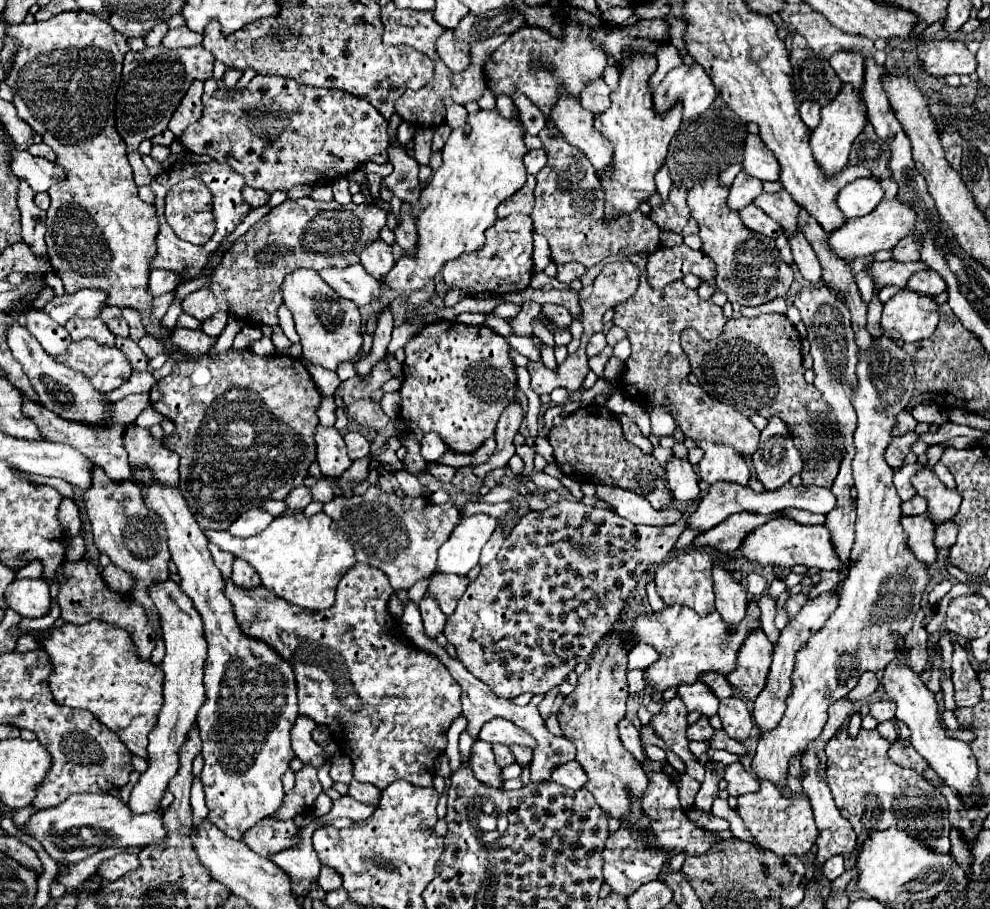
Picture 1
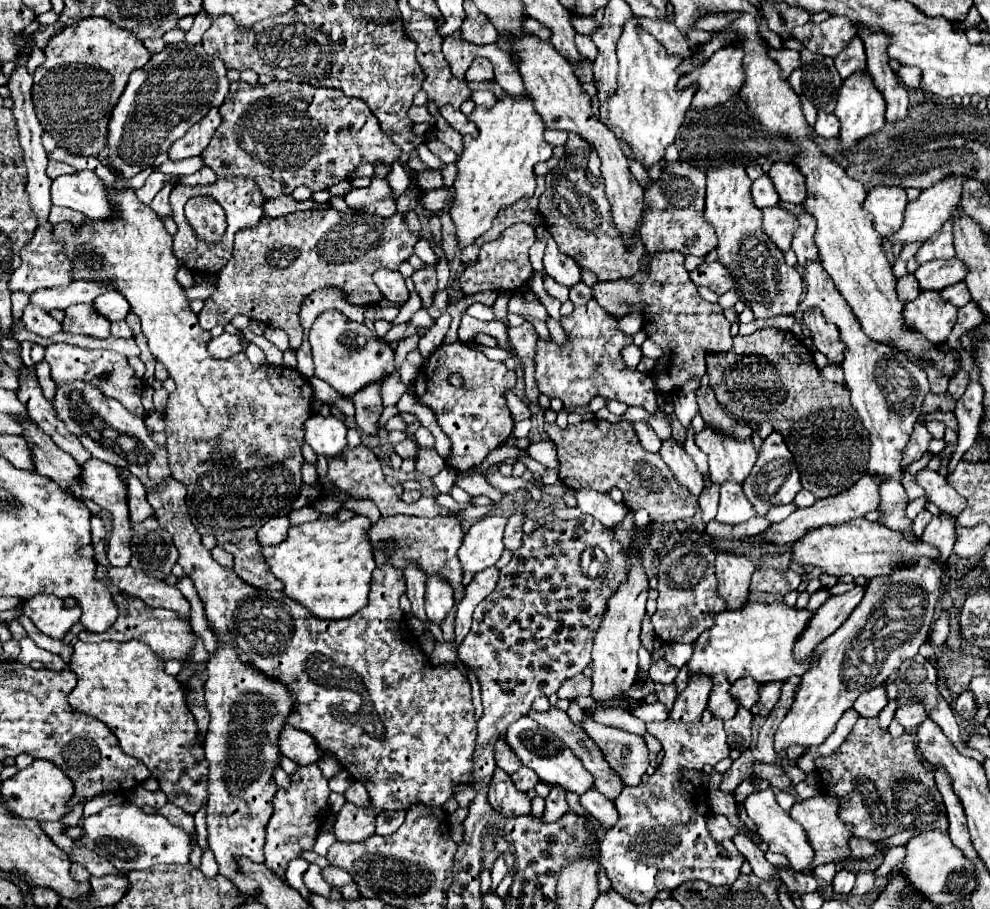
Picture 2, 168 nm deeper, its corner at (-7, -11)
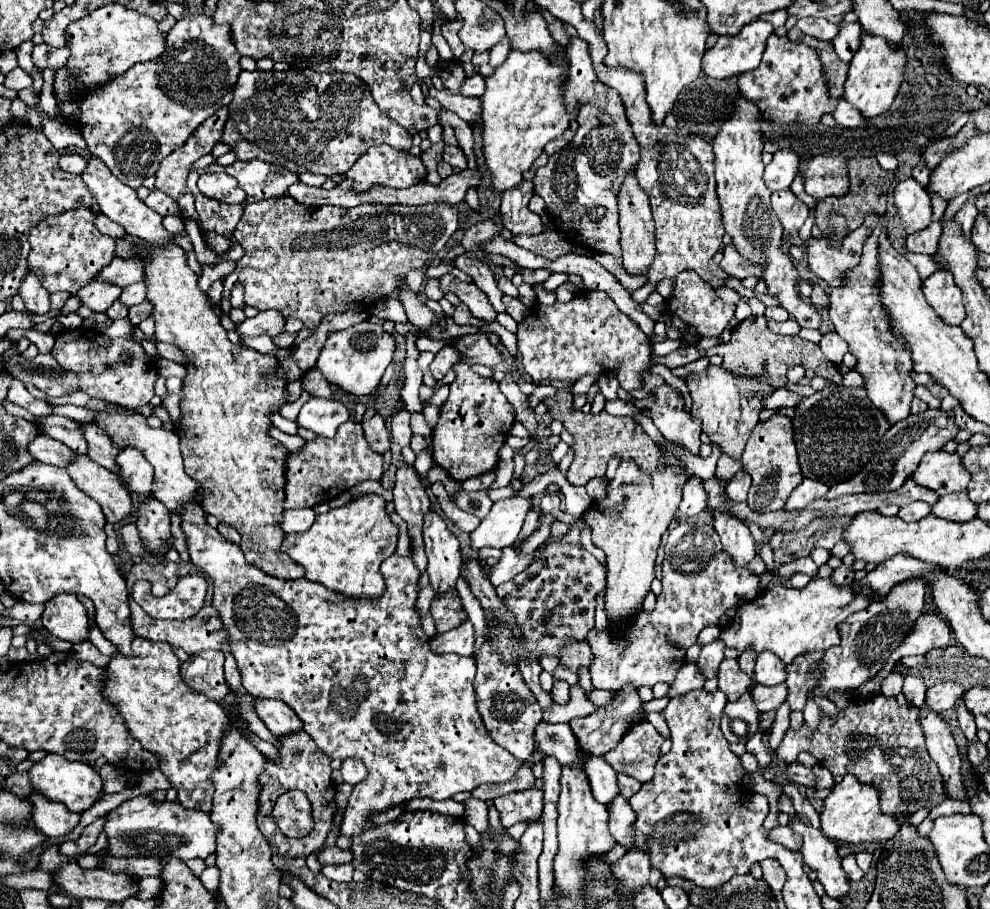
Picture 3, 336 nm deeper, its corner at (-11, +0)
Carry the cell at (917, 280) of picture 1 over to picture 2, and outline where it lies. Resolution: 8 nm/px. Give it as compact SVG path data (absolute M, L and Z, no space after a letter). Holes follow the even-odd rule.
M965 282L953 284L951 288L945 288L945 290L941 292L941 298L947 300L947 302L951 302L951 304L955 304L957 308L965 306L967 302L971 302L971 294L969 294L969 288L967 288Z

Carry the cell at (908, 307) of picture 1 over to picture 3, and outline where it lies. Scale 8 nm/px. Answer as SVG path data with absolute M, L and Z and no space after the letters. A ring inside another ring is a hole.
M935 271L929 279L923 281L923 295L935 313L947 325L959 325L965 317L961 289L955 285L949 271Z

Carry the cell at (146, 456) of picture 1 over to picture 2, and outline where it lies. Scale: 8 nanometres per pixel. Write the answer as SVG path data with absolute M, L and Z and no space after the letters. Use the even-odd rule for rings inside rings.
M167 480L167 488L161 486L161 490L157 488L155 492L149 492L147 500L157 512L157 522L173 534L175 548L179 550L177 562L193 580L217 640L231 644L239 660L245 664L251 664L265 676L285 684L291 692L291 700L295 702L287 724L311 734L319 750L333 754L337 762L355 780L363 782L369 792L369 808L345 804L339 810L333 824L337 842L363 842L367 836L373 836L376 818L381 812L407 810L413 804L441 808L455 794L459 784L471 786L475 782L471 768L477 720L469 680L457 668L433 666L425 660L423 650L419 648L417 638L413 640L399 608L399 598L405 594L403 572L399 568L391 568L391 564L377 566L372 573L369 604L357 616L345 620L319 620L317 616L311 616L307 608L299 608L295 600L283 596L283 592L259 590L241 580L233 570L217 564L211 552L201 544L201 534L189 518L185 496L185 484Z

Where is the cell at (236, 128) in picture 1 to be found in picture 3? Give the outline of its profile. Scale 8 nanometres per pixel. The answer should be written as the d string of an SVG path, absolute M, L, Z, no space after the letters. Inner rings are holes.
M287 69L287 71L241 71L239 75L239 81L235 85L235 93L233 93L233 101L229 103L229 119L225 123L225 129L223 129L223 137L221 137L221 143L229 145L231 151L237 155L239 161L249 161L249 159L261 159L269 165L275 165L275 167L285 167L289 169L291 173L321 173L321 175L345 175L351 165L373 145L391 145L395 149L401 149L401 151L409 151L411 149L411 133L407 133L407 129L403 129L401 125L397 125L395 121L391 121L379 107L377 103L373 101L371 97L371 91L369 87L355 75L347 75L347 73L315 73L315 71L303 71L303 69Z

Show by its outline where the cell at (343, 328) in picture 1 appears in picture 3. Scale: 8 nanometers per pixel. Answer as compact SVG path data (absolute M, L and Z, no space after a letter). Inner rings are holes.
M361 321L345 331L335 331L327 337L321 355L317 359L317 369L329 383L339 385L343 391L353 395L369 395L379 385L387 365L395 355L395 337L387 333L379 323Z

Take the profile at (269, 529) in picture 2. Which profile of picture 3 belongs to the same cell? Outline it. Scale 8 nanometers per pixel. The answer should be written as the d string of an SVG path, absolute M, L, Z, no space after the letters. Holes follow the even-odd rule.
M289 509L283 511L283 519L281 519L281 529L285 533L299 533L299 531L307 531L315 521L315 513L313 509Z

